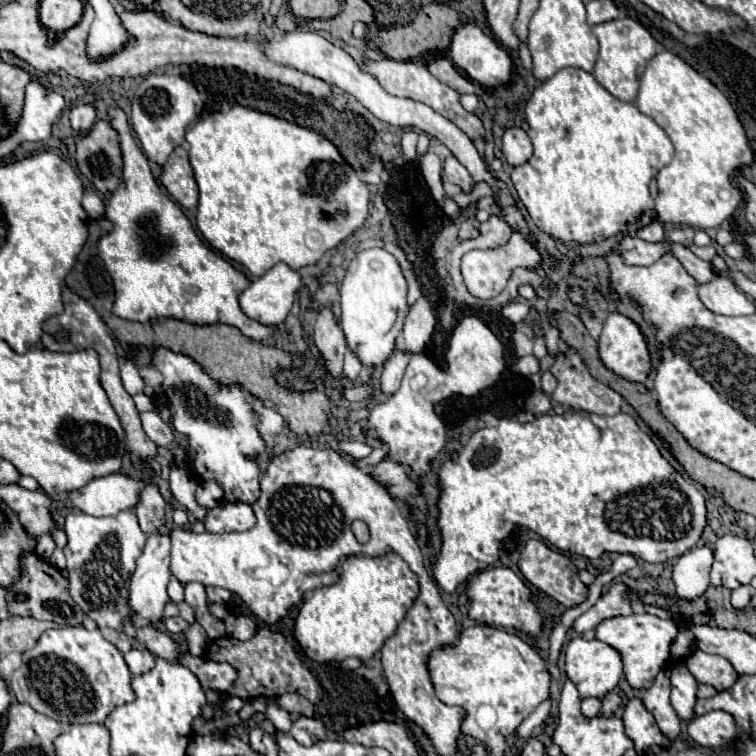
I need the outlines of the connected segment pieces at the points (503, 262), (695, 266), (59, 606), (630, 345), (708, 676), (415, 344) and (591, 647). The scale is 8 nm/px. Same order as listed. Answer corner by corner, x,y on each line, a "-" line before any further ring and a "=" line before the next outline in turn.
512,231
512,237
502,247
486,249
486,251
478,251
478,249
468,251
462,257
462,277
466,281
468,291
474,297
478,297
478,299
492,299
492,297
496,297
506,287
506,281
508,281
510,273
516,267
534,269
540,263
542,263
542,251
538,249
538,245
536,243
530,243
524,235
520,235
520,231
=
674,243
672,245
672,255
680,259
680,263
684,265
684,269
698,281
698,283
710,283
714,277
718,277
718,271
714,269
712,263
702,261
700,257
696,257
690,249
=
36,553
22,555
20,565
22,565
20,579
12,587
6,589
6,603
8,603
10,615
34,617
34,619
42,619
42,621
56,621
58,625
82,623
84,613
72,601
72,597
66,589
66,579
56,567
52,567
48,561
42,561
40,557
36,557
=
610,313
608,319
604,321
604,327
602,327
602,333
598,339
598,355
610,371
614,371
616,375
620,375
628,381
644,383
650,373
650,353
648,353
644,335
640,333
640,329
634,321
630,321
628,317
624,317
620,313
=
700,649
692,651
692,655
686,659
686,665
698,683
712,685
718,691
730,689
732,683
736,683
736,679
738,679
738,673
724,657
710,655
=
420,297
410,307
410,313
408,313
406,323
404,323
404,331
402,331
402,337
404,337
402,347
404,347
404,351
422,353
424,347
432,339
434,325
436,325
434,305
426,297
=
576,637
566,645
564,673
576,685
582,699
604,697
606,693
610,693
618,685
618,681
622,677
622,657
616,649
612,649
610,645
606,645
598,639
588,641
588,639

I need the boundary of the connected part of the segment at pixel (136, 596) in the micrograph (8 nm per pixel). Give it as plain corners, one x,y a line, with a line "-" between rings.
158,529
158,531
148,535
144,553
138,559
136,571
130,577
130,601
128,601
128,605
134,611
132,623
136,627
152,625
162,617
164,605
170,601
170,597
166,593
166,587
170,581
170,569
168,567
170,567
170,535
168,535
168,531

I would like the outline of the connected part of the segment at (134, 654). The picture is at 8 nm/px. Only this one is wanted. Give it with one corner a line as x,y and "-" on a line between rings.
130,649
126,655
124,655
124,661
130,669
132,675
142,675
146,671
150,671
154,667
154,655
146,649

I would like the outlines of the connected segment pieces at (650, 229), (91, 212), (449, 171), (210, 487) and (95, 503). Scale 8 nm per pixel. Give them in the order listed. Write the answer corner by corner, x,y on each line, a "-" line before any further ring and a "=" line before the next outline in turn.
652,221
650,225
646,225
644,229
638,231
638,237
644,239
644,241
656,243
656,241
662,241
664,239
664,229
662,229
662,225
658,221
=
85,191
82,207
86,209
90,219
102,219
104,217
104,203
94,191
=
446,157
444,161
444,173
448,177
448,181
460,185
464,191
470,191
472,189
472,179
468,175
468,169
456,159
456,157
=
200,481
198,489
196,489
196,503
200,507
212,509
222,501
222,485
218,481
=
120,473
92,479
88,485
68,493
70,505
88,515
116,515
138,503
144,481

